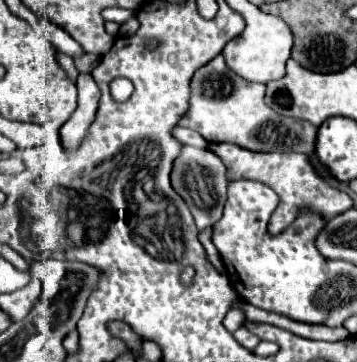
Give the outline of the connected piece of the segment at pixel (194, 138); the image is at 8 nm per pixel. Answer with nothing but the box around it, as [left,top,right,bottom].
[174,126,208,148]

